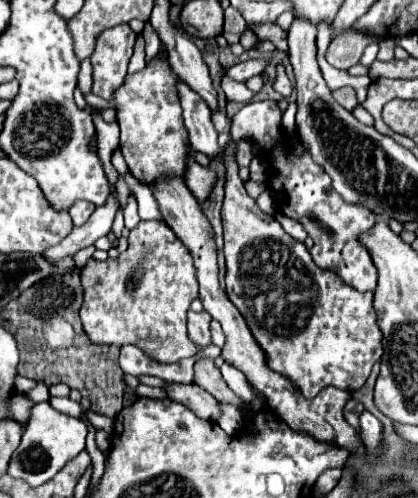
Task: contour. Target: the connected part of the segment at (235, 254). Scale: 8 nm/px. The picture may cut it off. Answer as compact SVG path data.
M235 141L225 151L225 163L227 183L221 219L225 235L223 253L227 259L227 295L245 317L261 349L267 353L269 367L281 375L287 375L301 389L301 393L307 395L307 399L313 399L327 385L339 387L349 393L359 389L367 381L373 363L383 355L381 331L377 327L377 315L373 309L373 291L355 291L353 287L343 283L335 273L319 269L313 263L307 247L301 241L289 237L271 215L265 215L257 207L255 199L247 195L243 181L237 173Z

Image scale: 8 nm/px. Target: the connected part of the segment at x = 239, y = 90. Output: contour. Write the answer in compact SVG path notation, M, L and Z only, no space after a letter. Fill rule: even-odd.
M223 75L223 79L221 79L221 89L225 91L229 101L249 101L255 95L253 91L249 91L245 87L245 83L237 83L237 81L229 79L227 75Z

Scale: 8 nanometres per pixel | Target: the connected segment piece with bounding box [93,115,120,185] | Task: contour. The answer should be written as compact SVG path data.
M93 115L93 123L95 123L97 135L99 135L99 159L101 159L101 165L105 169L105 175L107 175L109 183L115 185L119 175L115 171L115 167L111 165L111 153L119 145L119 125L117 122L108 123L103 121L101 115Z

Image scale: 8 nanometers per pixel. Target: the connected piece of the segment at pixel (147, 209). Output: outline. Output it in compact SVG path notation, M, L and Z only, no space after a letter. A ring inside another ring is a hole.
M129 172L123 175L123 179L125 183L127 183L127 187L129 187L129 189L135 193L135 197L137 197L139 217L141 217L141 219L163 219L161 213L159 213L159 209L157 209L157 205L155 205L155 199L153 199L153 195L151 195L151 189L149 189L145 183L137 181Z

